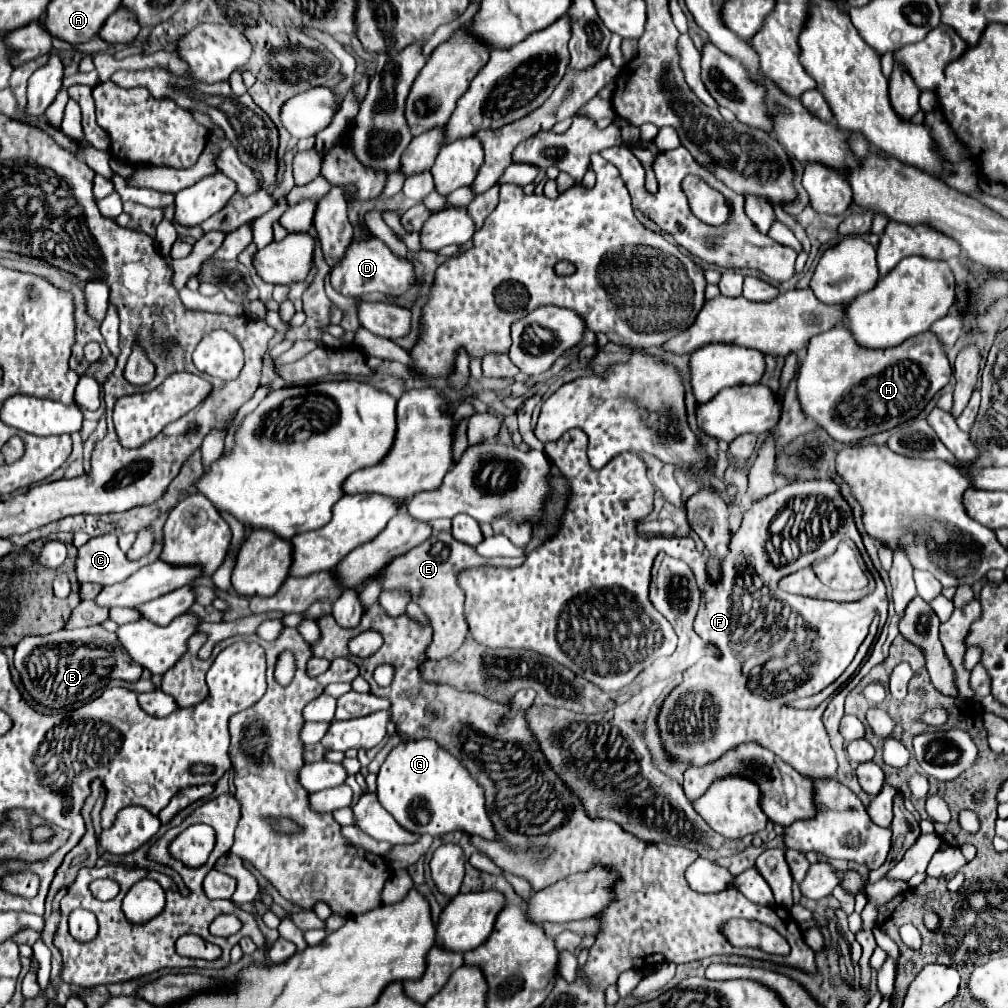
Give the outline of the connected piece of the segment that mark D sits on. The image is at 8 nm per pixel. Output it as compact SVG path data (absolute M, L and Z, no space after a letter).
M377 238L357 240L349 244L343 258L331 270L331 286L343 296L353 296L353 298L361 298L363 294L371 292L385 292L397 296L403 290L407 290L413 284L413 280L415 280L413 264L409 260L395 258L391 250Z

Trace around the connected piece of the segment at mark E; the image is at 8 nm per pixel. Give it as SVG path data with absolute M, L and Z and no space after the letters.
M433 532L429 540L423 544L415 546L407 554L395 558L391 566L385 570L385 584L383 590L391 588L407 588L413 594L413 600L421 606L425 616L429 618L429 624L433 628L433 642L427 648L427 656L433 660L441 660L451 656L459 646L463 644L467 636L467 622L463 618L463 590L457 584L457 574L465 568L475 568L475 566L507 566L515 568L525 562L525 556L519 558L485 558L475 552L473 546L463 544L453 538L451 532Z

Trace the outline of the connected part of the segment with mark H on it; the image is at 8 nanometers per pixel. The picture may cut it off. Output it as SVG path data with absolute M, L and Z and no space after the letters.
M835 326L809 340L807 354L799 364L797 398L803 414L827 430L833 440L859 444L863 438L919 416L949 378L951 364L931 332L909 338L901 346L871 350L853 342L845 326Z

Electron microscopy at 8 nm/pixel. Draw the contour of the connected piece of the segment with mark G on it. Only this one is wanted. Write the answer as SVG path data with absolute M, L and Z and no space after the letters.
M415 740L415 742L403 742L403 744L395 746L389 752L385 764L381 766L381 770L377 774L377 796L379 796L381 806L385 806L385 810L391 812L395 822L411 834L437 836L437 834L461 830L467 834L483 836L487 840L495 838L493 826L491 826L487 812L485 812L483 788L471 778L471 774L459 764L459 760L455 760L451 754L447 754L433 740Z

